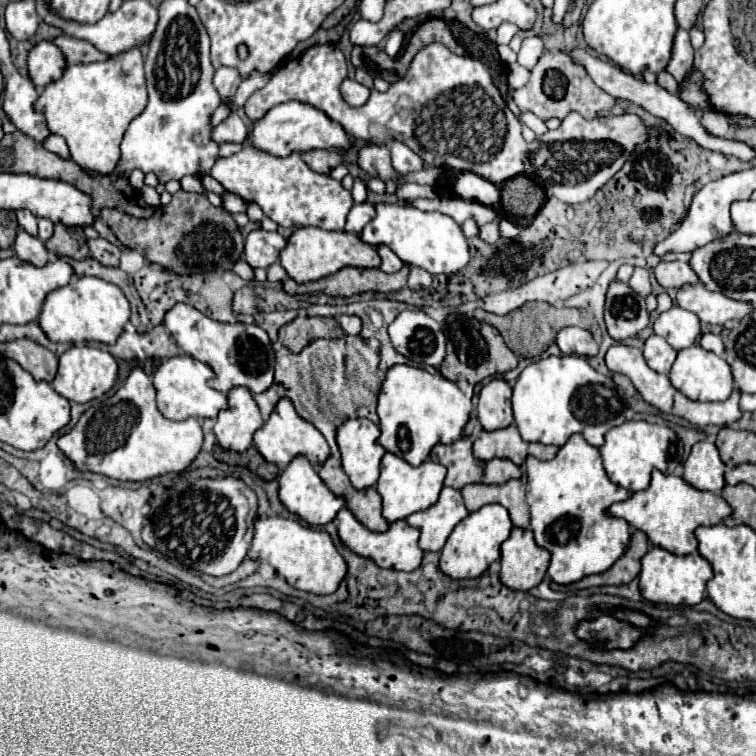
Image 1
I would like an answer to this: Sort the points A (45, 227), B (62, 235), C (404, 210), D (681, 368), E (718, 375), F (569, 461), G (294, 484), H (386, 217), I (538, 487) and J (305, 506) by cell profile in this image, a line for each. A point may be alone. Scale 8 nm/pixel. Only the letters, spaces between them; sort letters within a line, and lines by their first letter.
A
B
C H
D E
F I
G J

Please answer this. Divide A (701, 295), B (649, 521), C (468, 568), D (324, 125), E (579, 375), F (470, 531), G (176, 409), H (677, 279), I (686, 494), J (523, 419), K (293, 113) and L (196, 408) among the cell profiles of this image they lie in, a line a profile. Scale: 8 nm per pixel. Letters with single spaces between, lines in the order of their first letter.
A
B I
C F
D K
E J
G L
H

